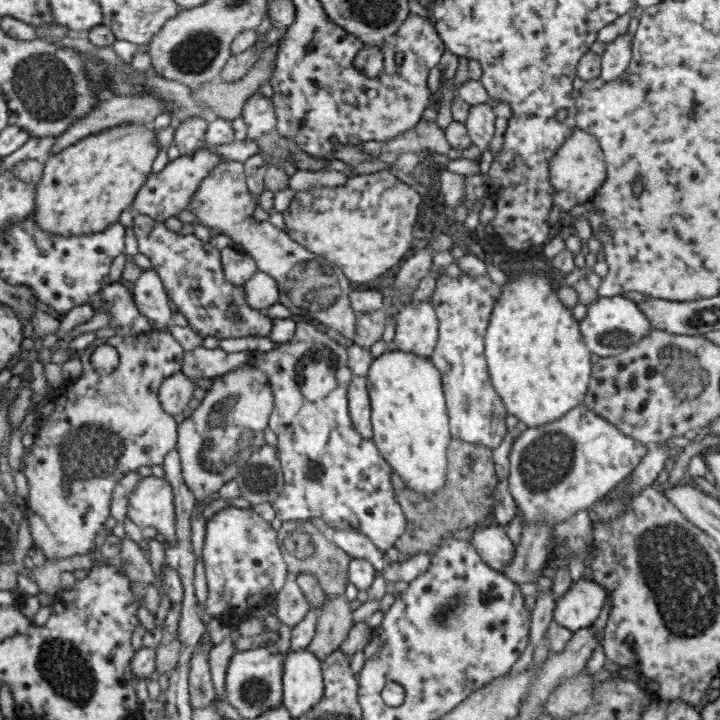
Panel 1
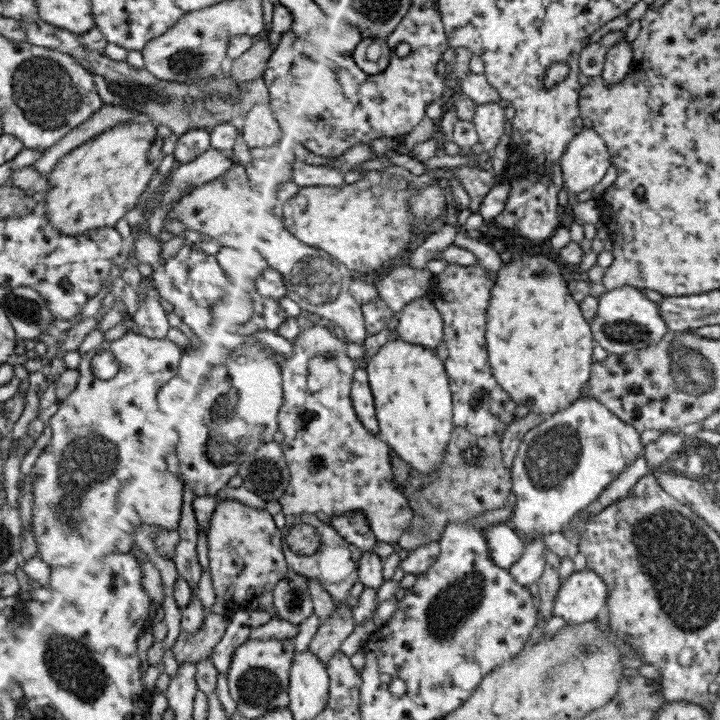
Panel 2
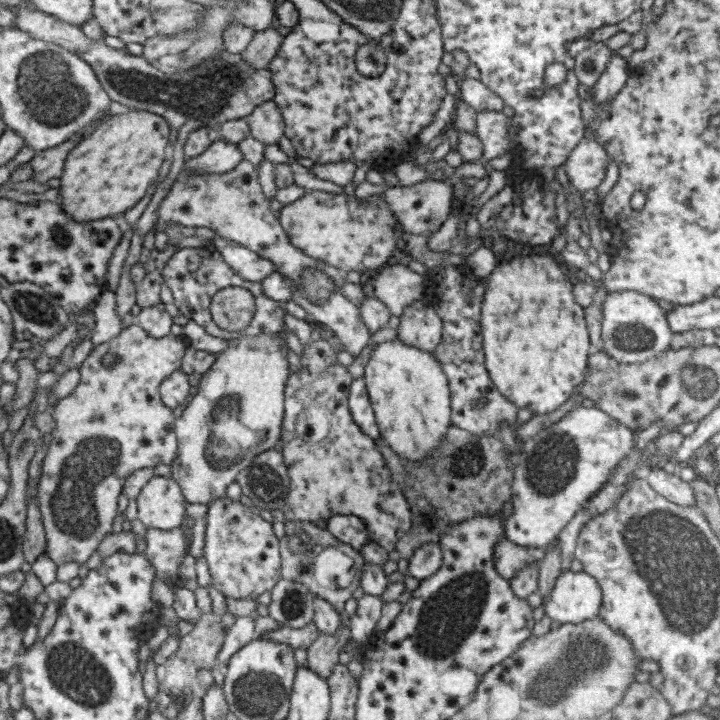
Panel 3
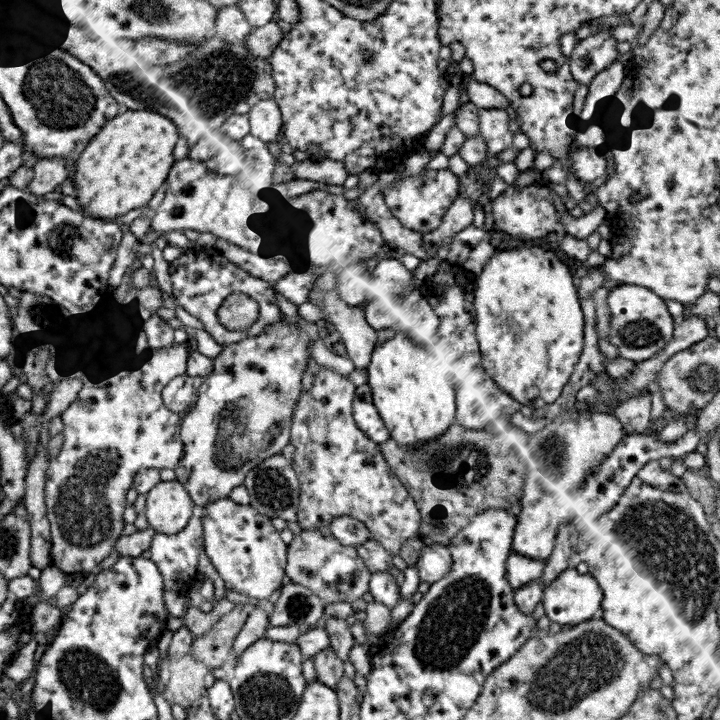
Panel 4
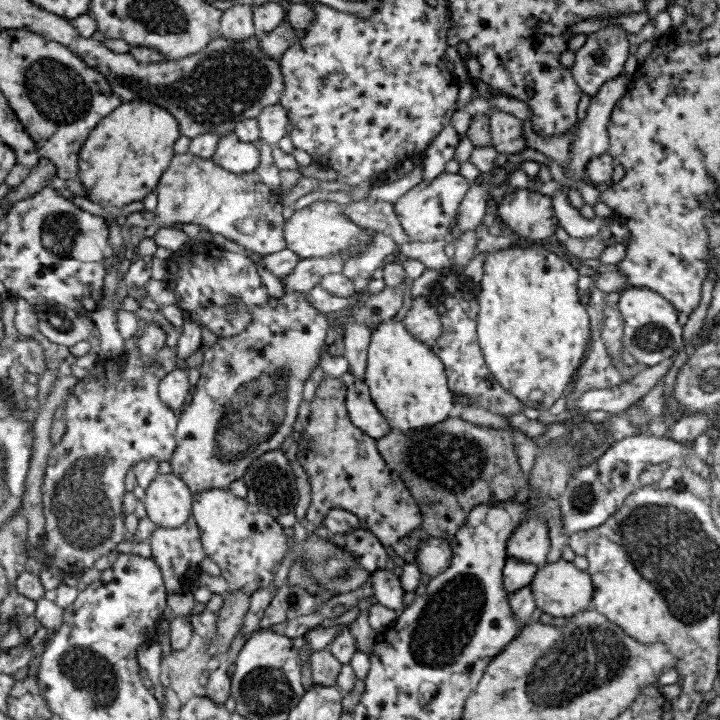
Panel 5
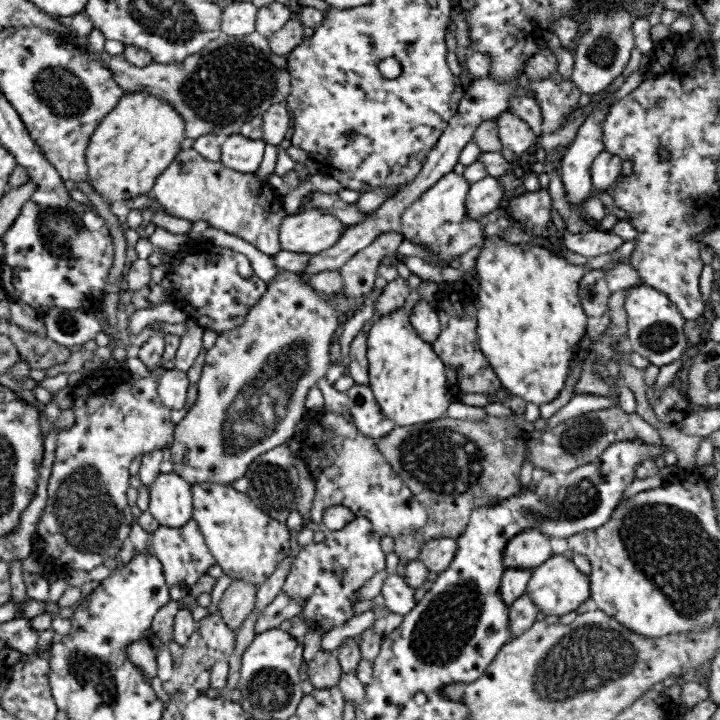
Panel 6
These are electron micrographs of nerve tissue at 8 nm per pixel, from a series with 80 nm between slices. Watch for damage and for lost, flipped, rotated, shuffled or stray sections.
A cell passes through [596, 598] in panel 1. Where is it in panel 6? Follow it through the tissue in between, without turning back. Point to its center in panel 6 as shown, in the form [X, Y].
[556, 588]

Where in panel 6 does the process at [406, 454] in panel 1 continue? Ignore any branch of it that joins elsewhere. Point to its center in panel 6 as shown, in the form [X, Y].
[407, 379]

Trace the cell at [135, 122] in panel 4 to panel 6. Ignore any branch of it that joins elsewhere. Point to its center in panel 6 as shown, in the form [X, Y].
[142, 135]

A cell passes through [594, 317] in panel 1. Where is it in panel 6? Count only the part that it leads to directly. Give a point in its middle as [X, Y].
[655, 328]

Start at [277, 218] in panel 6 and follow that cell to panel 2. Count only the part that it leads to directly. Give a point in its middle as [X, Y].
[226, 209]

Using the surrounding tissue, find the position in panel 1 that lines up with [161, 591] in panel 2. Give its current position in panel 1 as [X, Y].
[158, 597]

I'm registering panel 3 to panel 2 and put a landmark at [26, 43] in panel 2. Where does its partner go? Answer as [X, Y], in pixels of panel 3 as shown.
[29, 37]

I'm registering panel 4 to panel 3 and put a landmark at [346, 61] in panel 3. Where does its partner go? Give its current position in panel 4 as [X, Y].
[342, 57]

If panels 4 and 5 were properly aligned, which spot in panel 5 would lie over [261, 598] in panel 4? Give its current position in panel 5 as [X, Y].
[257, 594]

